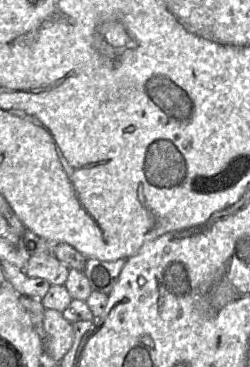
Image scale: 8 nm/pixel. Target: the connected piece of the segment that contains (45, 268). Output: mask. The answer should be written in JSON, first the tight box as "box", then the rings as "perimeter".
{"box":[25,253,69,285],"perimeter":[[[52,253],[33,255],[28,258],[25,266],[25,274],[29,278],[42,278],[51,285],[64,285],[69,270]]]}

